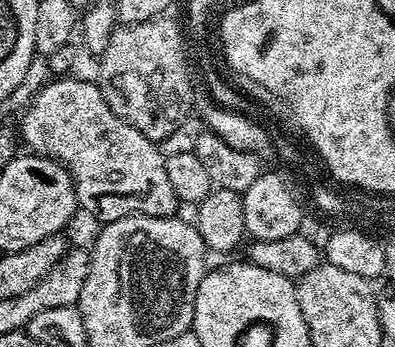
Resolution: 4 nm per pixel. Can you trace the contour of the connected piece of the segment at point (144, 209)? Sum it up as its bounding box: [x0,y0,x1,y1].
[18,77,178,224]

